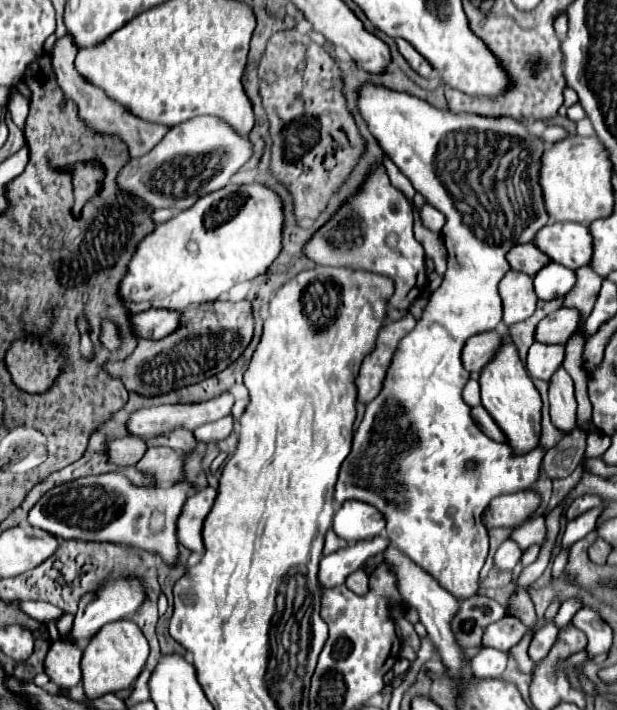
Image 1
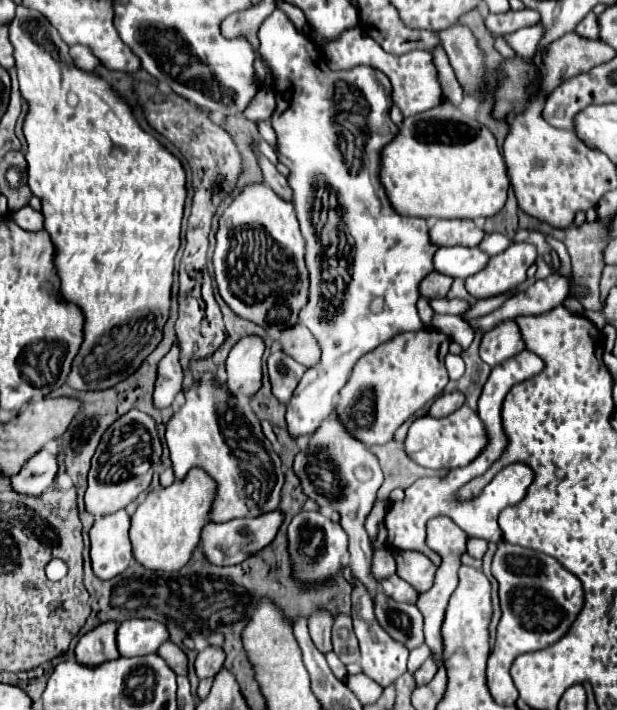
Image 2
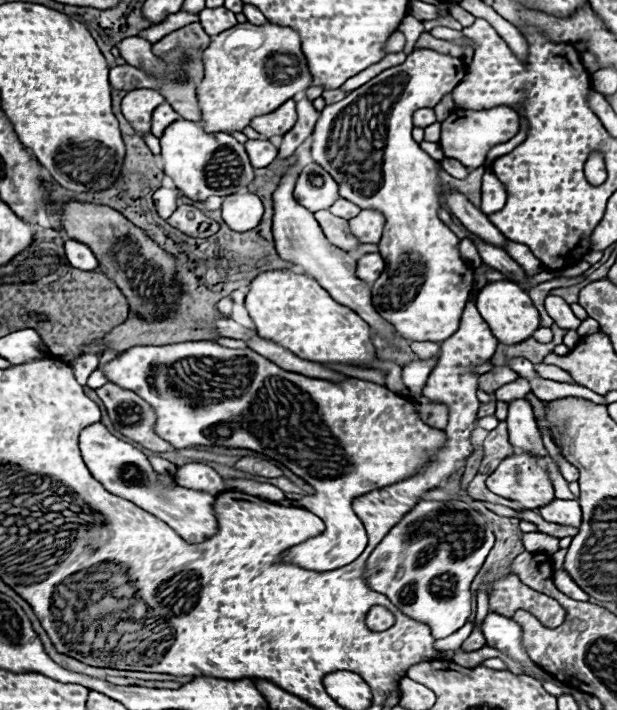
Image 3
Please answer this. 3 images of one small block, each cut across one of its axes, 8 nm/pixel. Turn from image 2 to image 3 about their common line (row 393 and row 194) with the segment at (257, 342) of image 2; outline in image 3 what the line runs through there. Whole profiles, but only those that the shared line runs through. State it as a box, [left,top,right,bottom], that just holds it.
[222,192,262,232]

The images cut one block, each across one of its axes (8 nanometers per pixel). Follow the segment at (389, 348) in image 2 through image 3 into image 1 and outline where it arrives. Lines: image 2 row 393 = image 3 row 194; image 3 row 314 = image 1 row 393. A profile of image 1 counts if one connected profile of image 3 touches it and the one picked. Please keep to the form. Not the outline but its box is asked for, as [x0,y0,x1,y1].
[336,84,548,600]

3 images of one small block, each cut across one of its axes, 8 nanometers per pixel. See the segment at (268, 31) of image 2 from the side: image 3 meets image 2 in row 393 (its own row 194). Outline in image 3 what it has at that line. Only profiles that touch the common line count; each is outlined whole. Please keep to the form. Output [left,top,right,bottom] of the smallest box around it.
[294,162,340,212]

